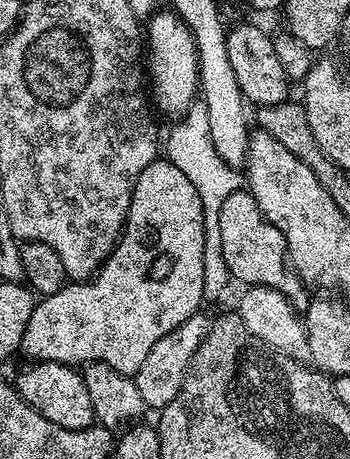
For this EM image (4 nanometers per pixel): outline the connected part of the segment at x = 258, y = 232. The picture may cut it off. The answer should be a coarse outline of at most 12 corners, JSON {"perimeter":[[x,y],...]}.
{"perimeter":[[246,189],[222,201],[229,276],[279,289],[297,312],[310,293],[286,283],[287,243]]}

